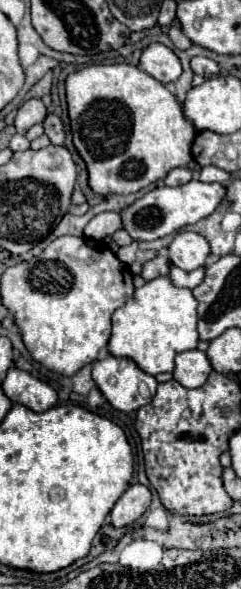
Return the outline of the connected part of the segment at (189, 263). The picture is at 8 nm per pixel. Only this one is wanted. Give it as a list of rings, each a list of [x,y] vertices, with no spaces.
[[[183,230],[173,238],[167,250],[167,256],[173,262],[173,266],[189,272],[205,264],[205,258],[209,254],[209,242],[197,232]]]

